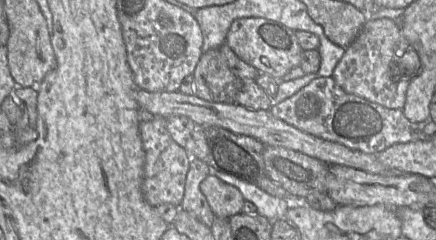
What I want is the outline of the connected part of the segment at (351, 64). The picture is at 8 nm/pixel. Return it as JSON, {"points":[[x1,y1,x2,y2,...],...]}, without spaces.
{"points":[[390,18,367,20,354,41,345,49,332,78,345,92,360,96,387,109,403,109,409,82,420,69,416,49,404,38]]}

